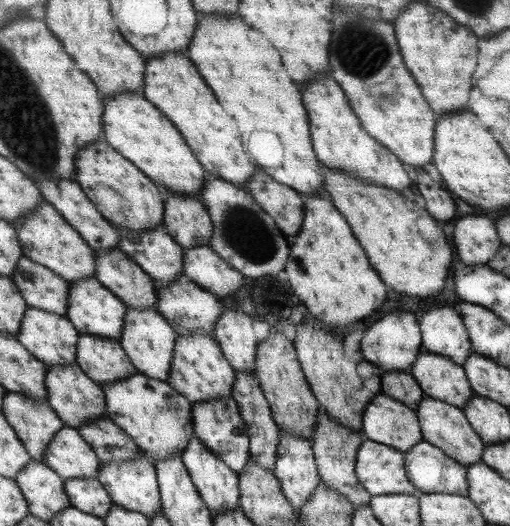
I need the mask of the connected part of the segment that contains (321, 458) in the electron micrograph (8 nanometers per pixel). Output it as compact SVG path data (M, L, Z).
M318 410L310 440L318 477L327 488L342 494L353 510L367 505L370 499L370 494L361 486L355 474L356 452L362 441L363 436L359 432L351 432L333 423L323 410Z

